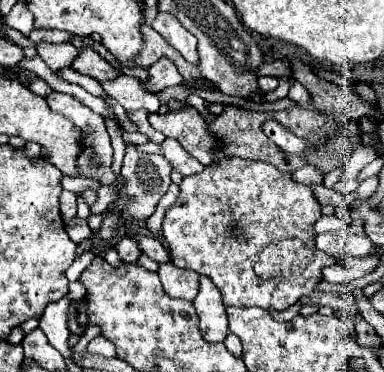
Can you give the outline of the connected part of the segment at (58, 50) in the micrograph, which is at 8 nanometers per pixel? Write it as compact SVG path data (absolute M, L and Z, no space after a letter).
M38 43L36 45L38 55L44 59L44 63L52 69L52 71L60 71L72 65L72 61L78 57L78 49L70 43Z

